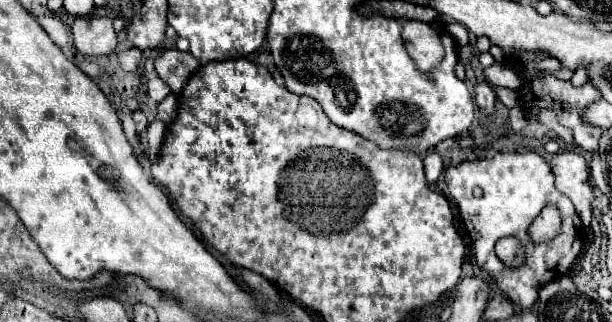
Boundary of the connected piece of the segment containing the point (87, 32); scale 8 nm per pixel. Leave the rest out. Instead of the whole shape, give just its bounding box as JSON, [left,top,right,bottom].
[72,18,116,56]

